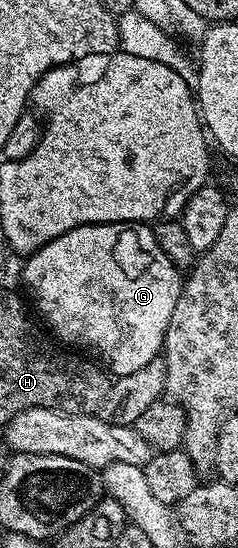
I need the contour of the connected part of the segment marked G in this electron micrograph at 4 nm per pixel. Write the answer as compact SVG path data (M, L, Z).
M98 222L95 226L78 226L49 240L34 254L26 255L24 262L27 263L23 266L23 282L35 297L34 309L37 314L39 309L38 317L47 321L46 329L60 343L68 342L63 344L84 351L96 350L102 365L115 378L129 376L129 372L137 372L137 368L145 368L149 360L160 357L163 337L169 328L173 308L177 308L185 278L180 267L175 266L173 260L165 256L161 244L157 244L150 225Z

